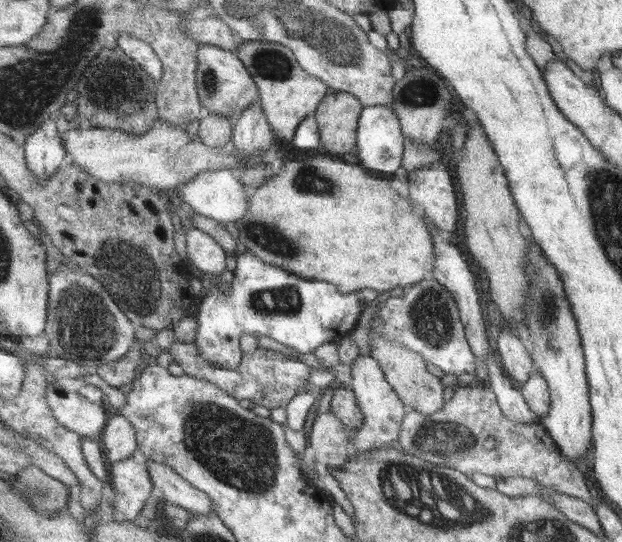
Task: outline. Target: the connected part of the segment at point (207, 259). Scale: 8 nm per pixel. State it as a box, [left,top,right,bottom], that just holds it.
[186,229,228,277]

